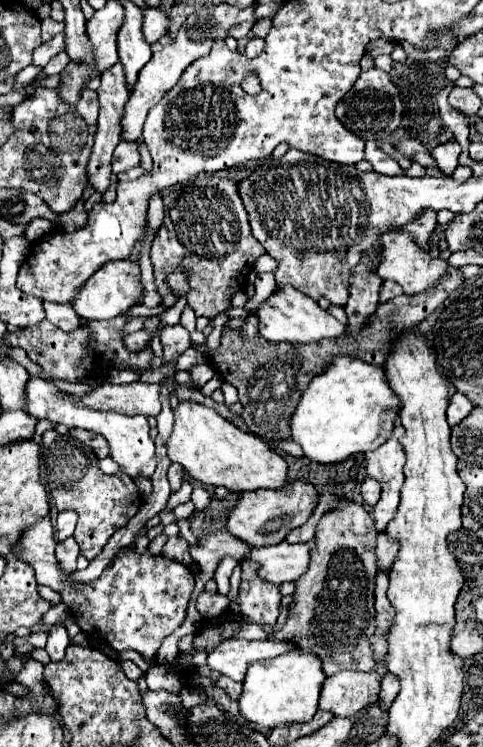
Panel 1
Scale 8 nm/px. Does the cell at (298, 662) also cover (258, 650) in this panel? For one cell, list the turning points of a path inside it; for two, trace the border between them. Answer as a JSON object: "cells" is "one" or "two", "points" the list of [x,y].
{"cells":"two","points":[[243,682],[246,678],[248,667],[252,663],[273,659],[294,648]]}

